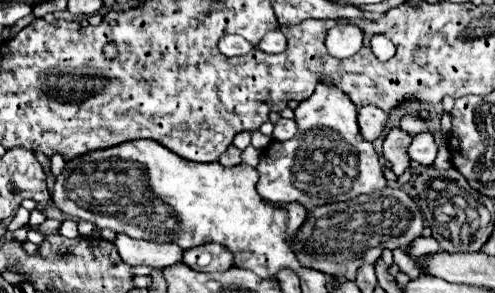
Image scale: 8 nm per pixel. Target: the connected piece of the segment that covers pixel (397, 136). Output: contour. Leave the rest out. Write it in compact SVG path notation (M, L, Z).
M392 128L388 132L388 136L384 138L382 156L392 164L392 172L396 176L400 176L410 164L410 158L406 156L406 144L410 144L410 140L412 140L412 136L402 132L400 128Z

